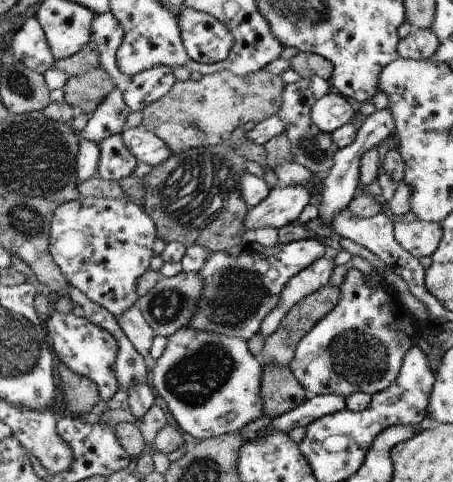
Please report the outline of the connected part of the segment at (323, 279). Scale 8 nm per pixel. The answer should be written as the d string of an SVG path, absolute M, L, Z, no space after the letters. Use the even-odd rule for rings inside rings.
M335 247L332 253L321 258L314 265L300 272L281 289L281 295L275 308L265 317L261 325L260 332L266 339L271 333L274 333L280 322L286 317L286 314L299 301L307 298L310 294L318 291L321 287L328 285L330 276L333 275L333 257Z

